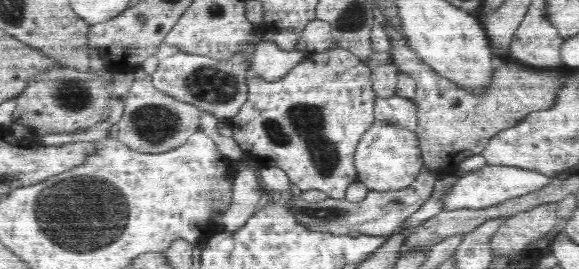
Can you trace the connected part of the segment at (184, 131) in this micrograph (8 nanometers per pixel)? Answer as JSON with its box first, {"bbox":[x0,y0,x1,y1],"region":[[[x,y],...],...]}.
{"bbox":[113,65,202,154],"region":[[[139,65],[134,68],[134,80],[129,93],[123,98],[124,112],[121,119],[113,125],[114,134],[121,143],[132,151],[144,154],[160,154],[181,147],[190,135],[199,130],[199,117],[202,111],[153,86],[151,74]]]}

